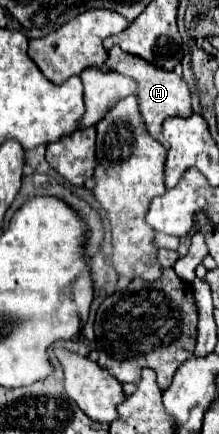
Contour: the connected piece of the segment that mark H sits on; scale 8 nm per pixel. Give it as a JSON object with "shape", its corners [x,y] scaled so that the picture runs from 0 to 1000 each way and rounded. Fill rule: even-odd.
{"shape":[[[521,106],[502,120],[493,120],[493,138],[502,138],[502,157],[557,175],[584,175],[603,180],[621,194],[630,194],[630,207],[621,207],[621,226],[630,226],[630,249],[639,249],[639,263],[667,281],[667,295],[676,295],[676,309],[703,318],[703,323],[731,323],[740,327],[740,281],[776,267],[868,267],[877,263],[877,244],[868,244],[868,217],[858,217],[858,198],[840,194],[840,184],[822,175],[804,175],[795,166],[758,166],[758,161],[731,161],[712,152],[685,152],[676,143],[658,143],[639,129],[603,129],[603,124],[575,124],[557,120],[539,106]]]}

